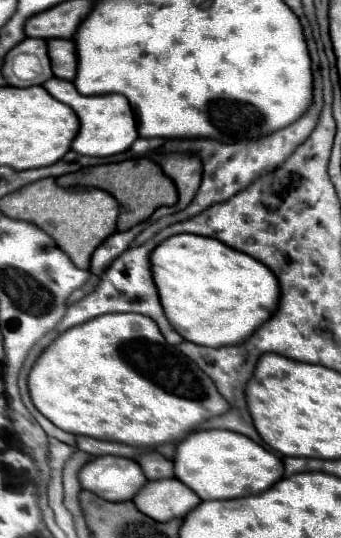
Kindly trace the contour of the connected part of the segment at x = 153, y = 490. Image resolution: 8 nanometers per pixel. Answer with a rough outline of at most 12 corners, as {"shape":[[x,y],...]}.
{"shape":[[149,481],[133,499],[155,521],[185,517],[201,499],[181,481]]}

